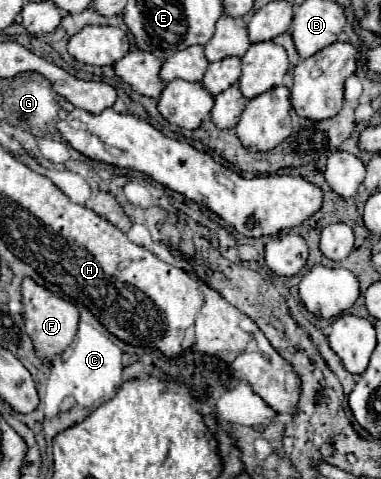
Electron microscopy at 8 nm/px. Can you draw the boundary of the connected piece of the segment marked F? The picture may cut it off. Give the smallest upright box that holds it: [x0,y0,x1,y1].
[22,277,80,361]

